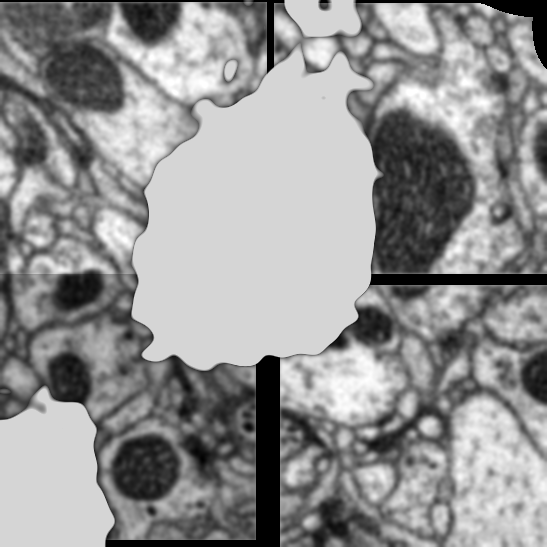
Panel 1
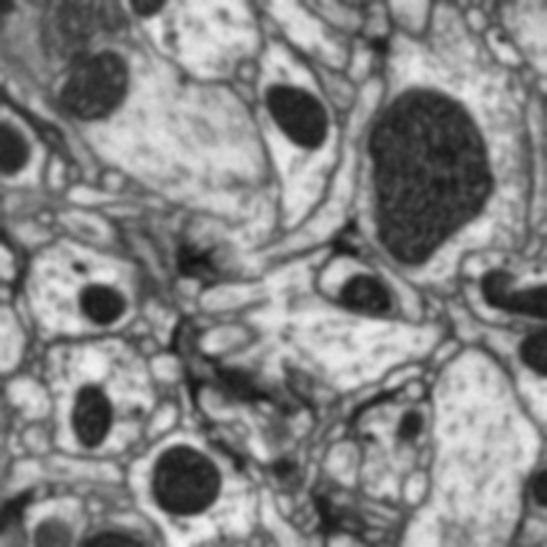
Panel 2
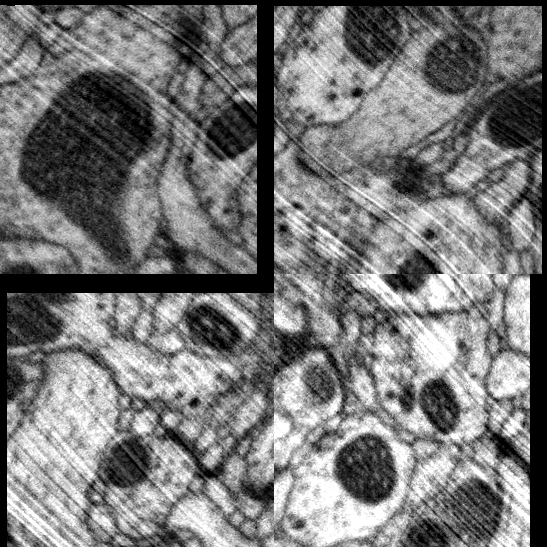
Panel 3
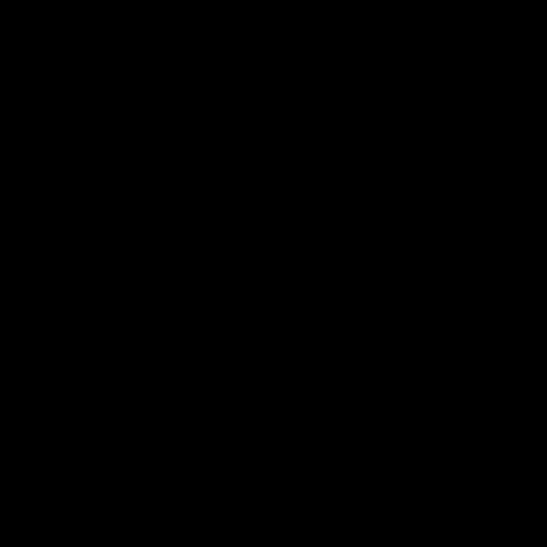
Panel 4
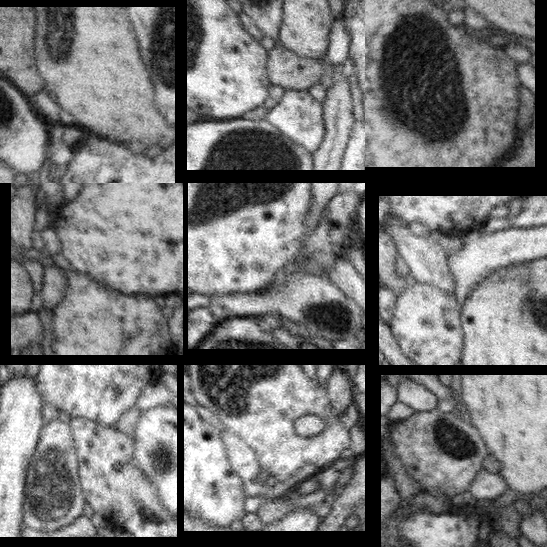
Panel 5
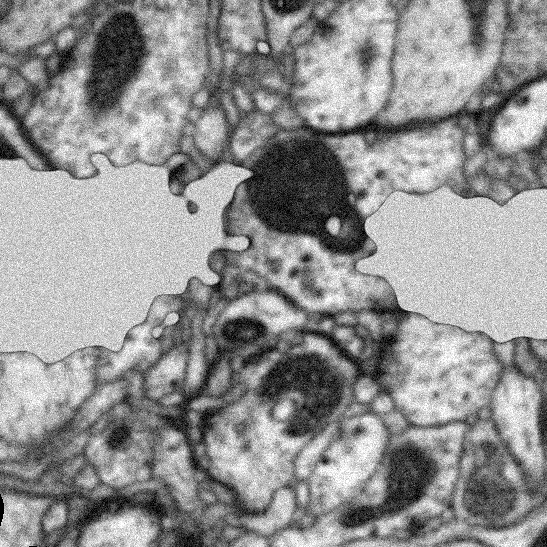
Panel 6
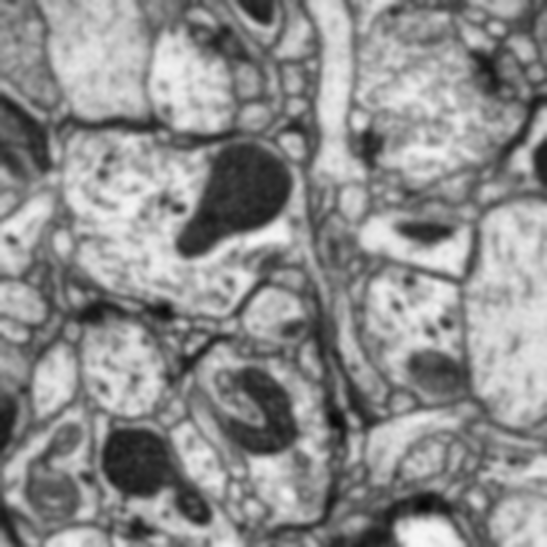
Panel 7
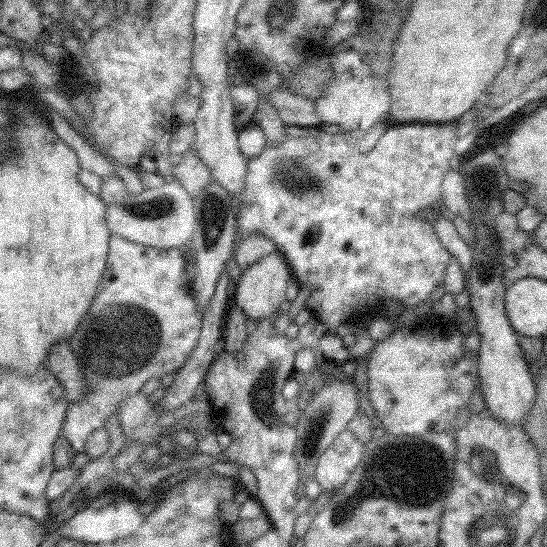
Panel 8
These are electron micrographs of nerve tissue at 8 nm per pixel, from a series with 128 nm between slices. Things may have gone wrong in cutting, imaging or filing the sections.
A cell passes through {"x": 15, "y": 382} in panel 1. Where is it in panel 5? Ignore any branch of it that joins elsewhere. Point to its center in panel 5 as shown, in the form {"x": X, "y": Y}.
{"x": 15, "y": 332}

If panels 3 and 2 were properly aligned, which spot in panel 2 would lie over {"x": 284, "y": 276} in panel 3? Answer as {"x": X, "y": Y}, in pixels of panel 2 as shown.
{"x": 244, "y": 302}

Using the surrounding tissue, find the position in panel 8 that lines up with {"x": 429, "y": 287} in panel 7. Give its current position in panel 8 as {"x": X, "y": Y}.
{"x": 133, "y": 256}

